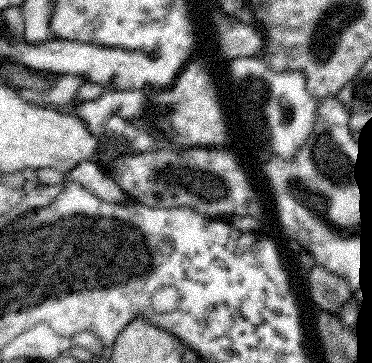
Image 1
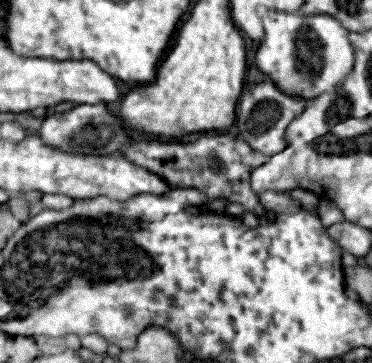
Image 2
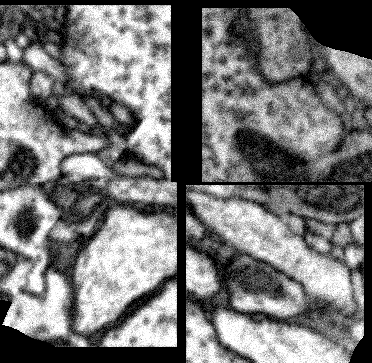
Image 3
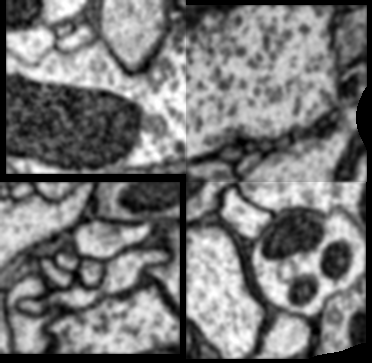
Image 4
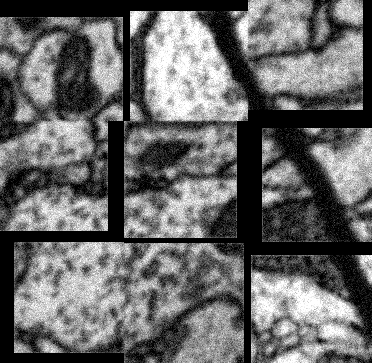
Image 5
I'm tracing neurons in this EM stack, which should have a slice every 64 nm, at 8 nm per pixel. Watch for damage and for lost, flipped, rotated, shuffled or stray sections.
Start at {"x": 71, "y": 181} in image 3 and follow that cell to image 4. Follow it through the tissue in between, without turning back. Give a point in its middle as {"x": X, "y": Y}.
{"x": 243, "y": 218}

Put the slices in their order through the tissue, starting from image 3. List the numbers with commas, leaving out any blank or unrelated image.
3, 2, 5, 1, 4

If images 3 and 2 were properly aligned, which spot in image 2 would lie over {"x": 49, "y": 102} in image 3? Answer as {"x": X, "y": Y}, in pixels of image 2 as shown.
{"x": 320, "y": 199}

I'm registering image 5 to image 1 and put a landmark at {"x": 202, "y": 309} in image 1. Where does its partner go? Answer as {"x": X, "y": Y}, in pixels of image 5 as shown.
{"x": 167, "y": 281}

